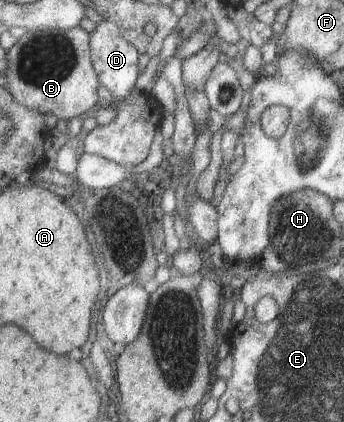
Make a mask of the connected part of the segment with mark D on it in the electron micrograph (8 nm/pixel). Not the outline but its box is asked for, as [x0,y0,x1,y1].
[90,19,141,99]

